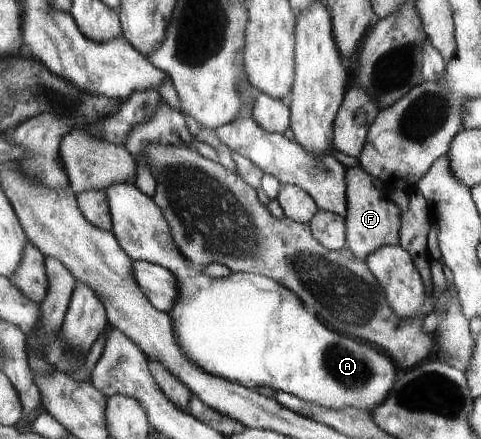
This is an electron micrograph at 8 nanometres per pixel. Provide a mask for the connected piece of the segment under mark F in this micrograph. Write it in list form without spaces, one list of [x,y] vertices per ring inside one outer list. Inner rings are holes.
[[[361,165],[347,168],[348,213],[346,223],[346,245],[359,259],[367,260],[371,253],[385,246],[397,245],[400,242],[399,207],[383,199],[373,185],[373,176]]]

